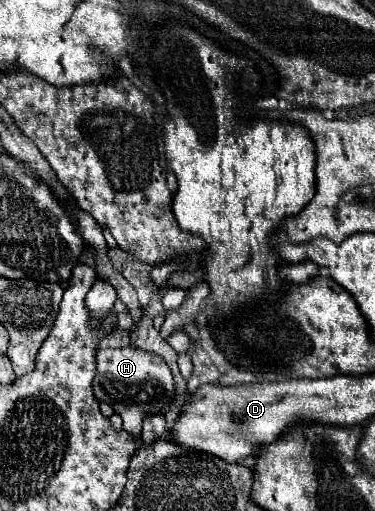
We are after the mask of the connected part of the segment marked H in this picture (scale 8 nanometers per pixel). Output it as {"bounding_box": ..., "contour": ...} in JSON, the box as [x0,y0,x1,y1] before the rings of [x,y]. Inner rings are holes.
{"bounding_box":[92,347,176,435],"contour":[[[116,347],[116,349],[100,349],[96,353],[98,373],[94,377],[92,389],[100,403],[108,403],[114,413],[118,413],[124,421],[124,431],[132,435],[140,435],[142,421],[148,415],[166,413],[172,403],[176,403],[176,387],[174,377],[166,361],[150,351],[140,347]]]}

